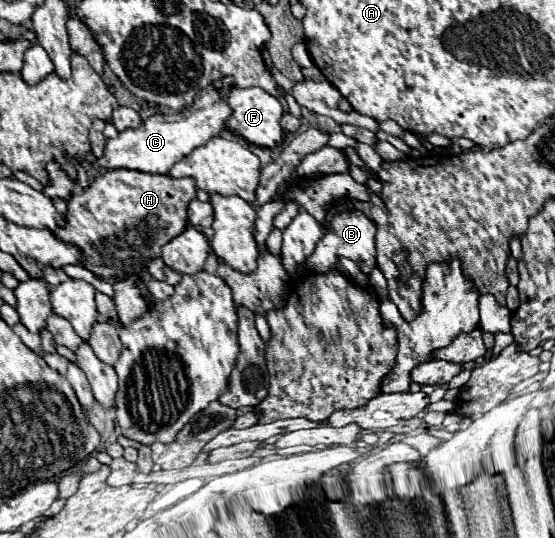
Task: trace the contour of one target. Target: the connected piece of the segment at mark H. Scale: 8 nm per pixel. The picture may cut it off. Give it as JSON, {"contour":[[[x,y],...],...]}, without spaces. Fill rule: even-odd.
{"contour":[[[109,169],[101,173],[87,191],[81,195],[71,197],[67,203],[65,213],[65,227],[61,231],[55,231],[55,235],[61,241],[75,243],[81,247],[87,259],[89,271],[93,271],[97,277],[125,277],[125,275],[139,275],[141,271],[147,271],[147,263],[161,255],[161,247],[177,237],[185,225],[187,225],[187,205],[195,197],[195,181],[191,177],[175,179],[171,175],[153,175],[143,173],[135,169]]]}

